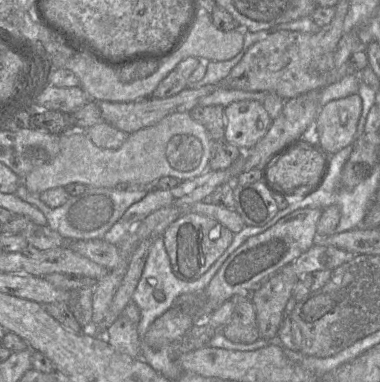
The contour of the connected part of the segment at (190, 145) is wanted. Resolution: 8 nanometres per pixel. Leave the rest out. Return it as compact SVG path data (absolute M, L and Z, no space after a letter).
M189 112L173 113L153 126L142 128L129 134L118 149L97 147L85 131L71 130L59 135L59 154L48 163L34 168L22 179L28 191L34 194L71 183L81 183L86 187L103 188L155 188L154 183L164 176L172 176L179 181L199 176L209 169L212 139L206 128L195 121Z

